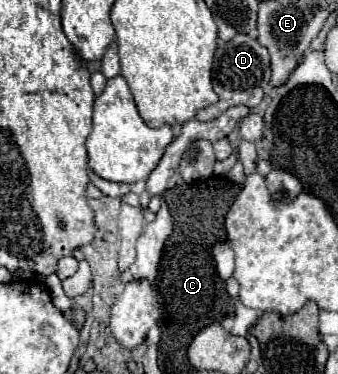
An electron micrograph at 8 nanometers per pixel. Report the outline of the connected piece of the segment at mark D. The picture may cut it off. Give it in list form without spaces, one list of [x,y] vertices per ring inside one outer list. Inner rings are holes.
[[[244,33],[236,35],[232,41],[222,43],[216,49],[216,57],[214,57],[212,85],[214,85],[214,91],[218,93],[220,101],[216,105],[208,105],[208,107],[200,109],[196,119],[198,121],[212,121],[232,105],[246,105],[250,109],[256,107],[264,97],[264,89],[266,89],[268,81],[270,81],[270,55],[268,55],[268,49],[262,47],[256,39],[252,39]]]

